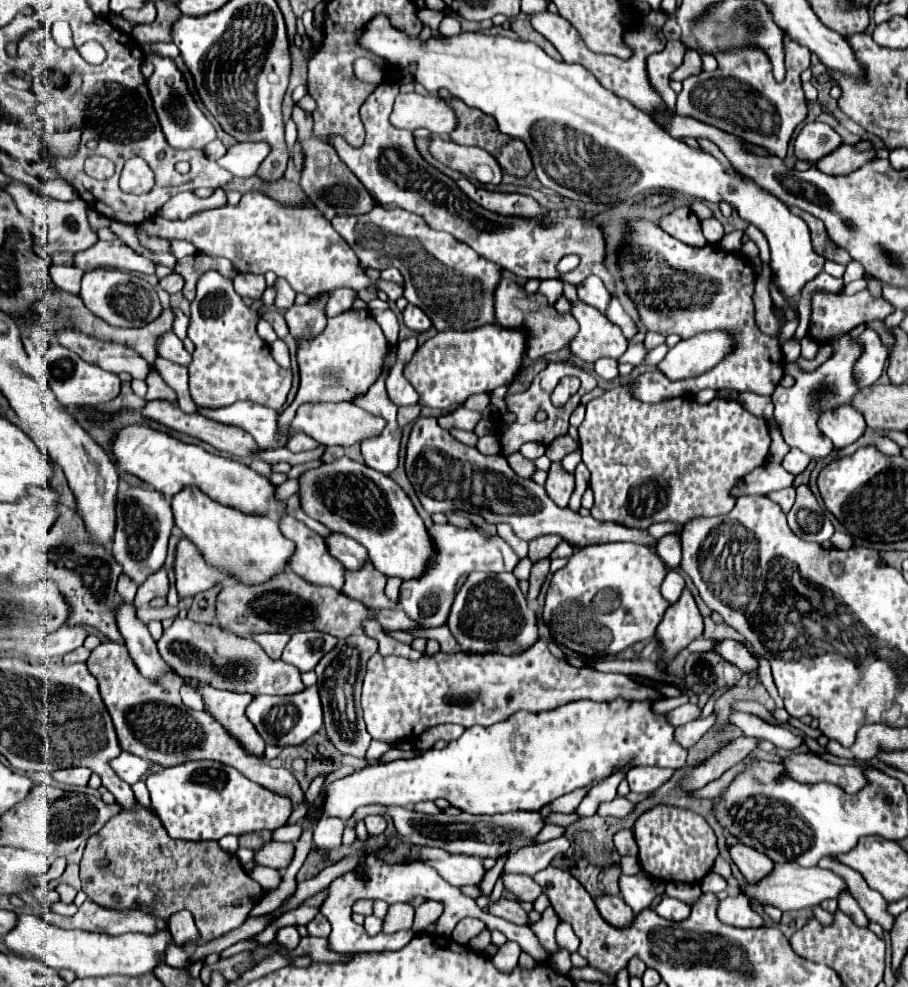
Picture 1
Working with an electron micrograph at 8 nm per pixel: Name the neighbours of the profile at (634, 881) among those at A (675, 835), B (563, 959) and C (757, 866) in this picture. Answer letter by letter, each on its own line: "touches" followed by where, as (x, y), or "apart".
A: touches (654, 877)
B: apart
C: apart

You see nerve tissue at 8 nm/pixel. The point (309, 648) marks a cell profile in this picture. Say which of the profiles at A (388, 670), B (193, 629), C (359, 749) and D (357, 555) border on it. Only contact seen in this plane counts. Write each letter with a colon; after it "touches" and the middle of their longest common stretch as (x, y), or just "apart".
A: apart
B: touches (291, 665)
C: touches (326, 653)
D: apart

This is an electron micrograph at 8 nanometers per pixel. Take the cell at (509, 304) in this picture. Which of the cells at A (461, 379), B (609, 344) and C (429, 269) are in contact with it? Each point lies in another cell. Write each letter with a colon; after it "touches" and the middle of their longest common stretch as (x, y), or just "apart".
A: touches (517, 326)
B: touches (578, 328)
C: touches (493, 300)

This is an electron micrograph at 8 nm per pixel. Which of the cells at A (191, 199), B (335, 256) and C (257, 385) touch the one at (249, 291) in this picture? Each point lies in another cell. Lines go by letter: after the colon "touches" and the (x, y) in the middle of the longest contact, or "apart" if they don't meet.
A: apart
B: touches (250, 272)
C: touches (235, 290)

